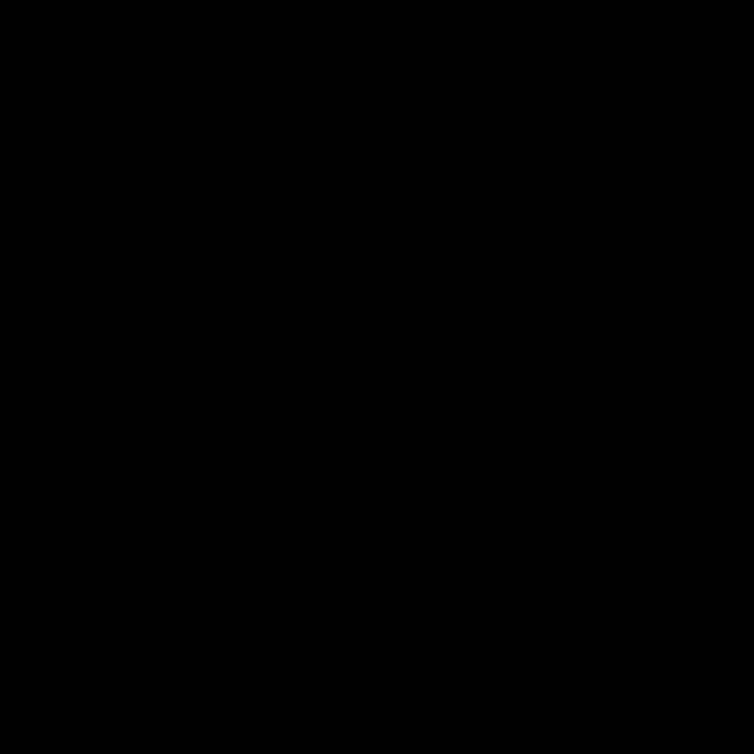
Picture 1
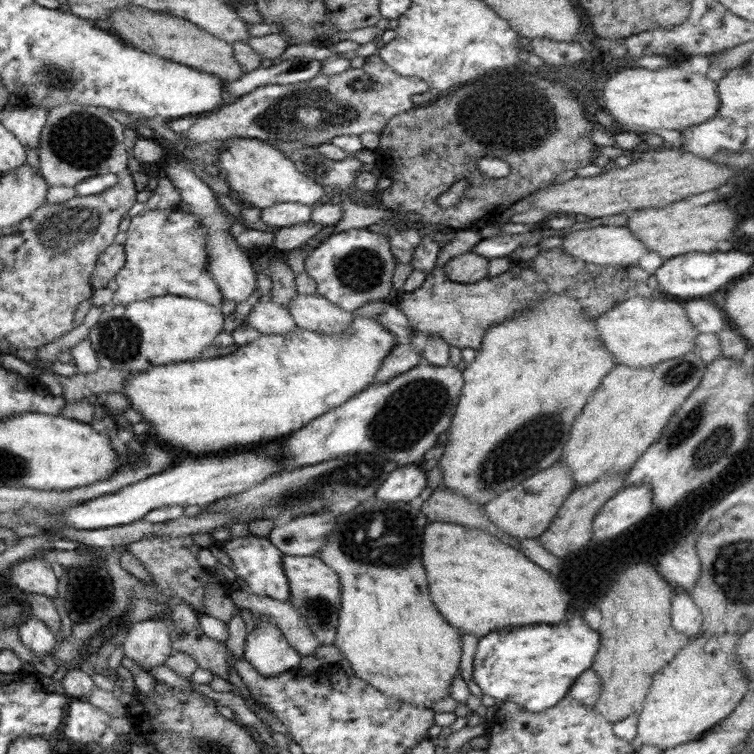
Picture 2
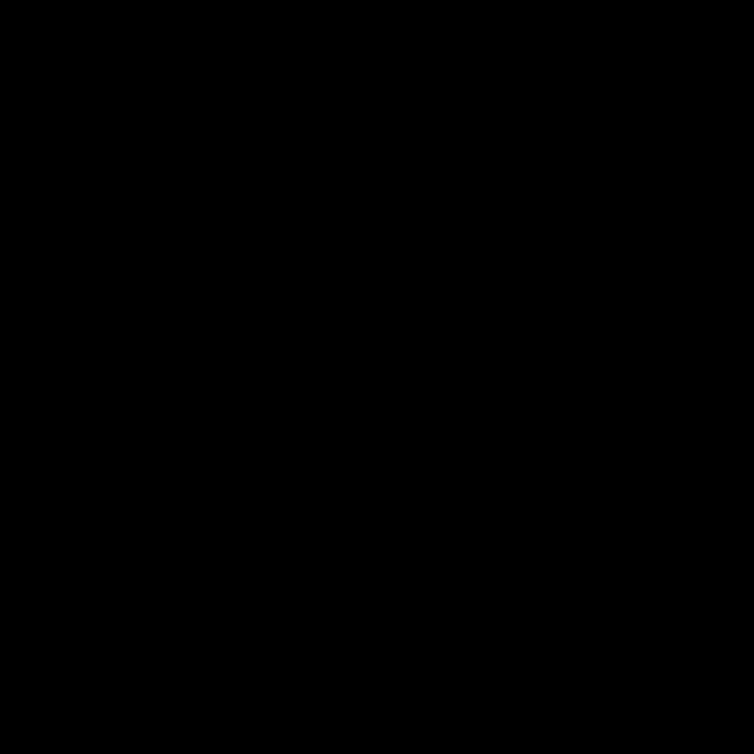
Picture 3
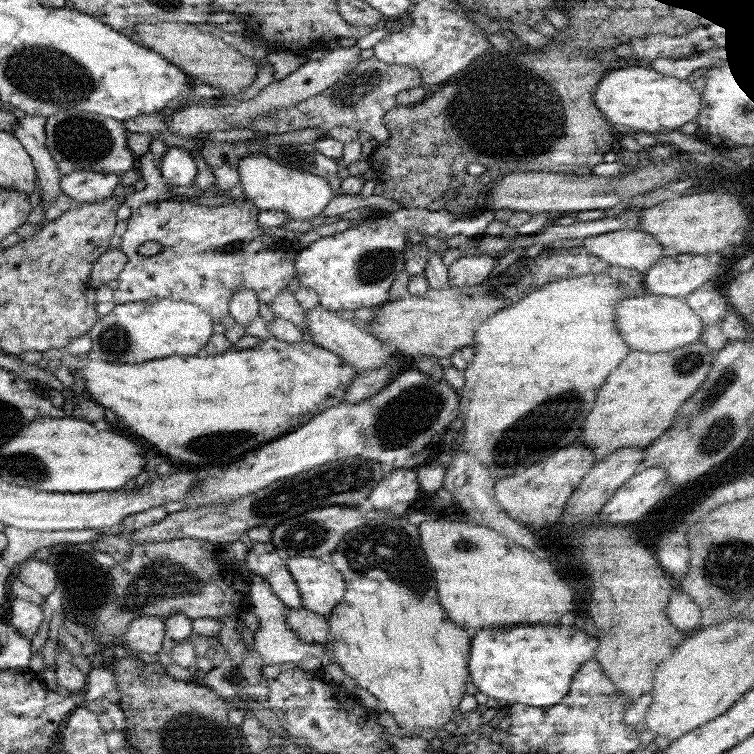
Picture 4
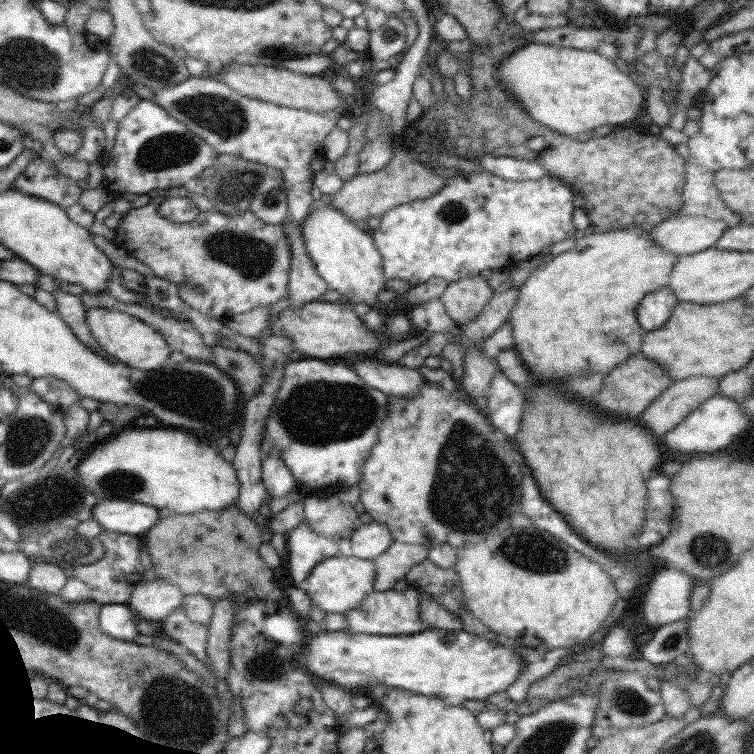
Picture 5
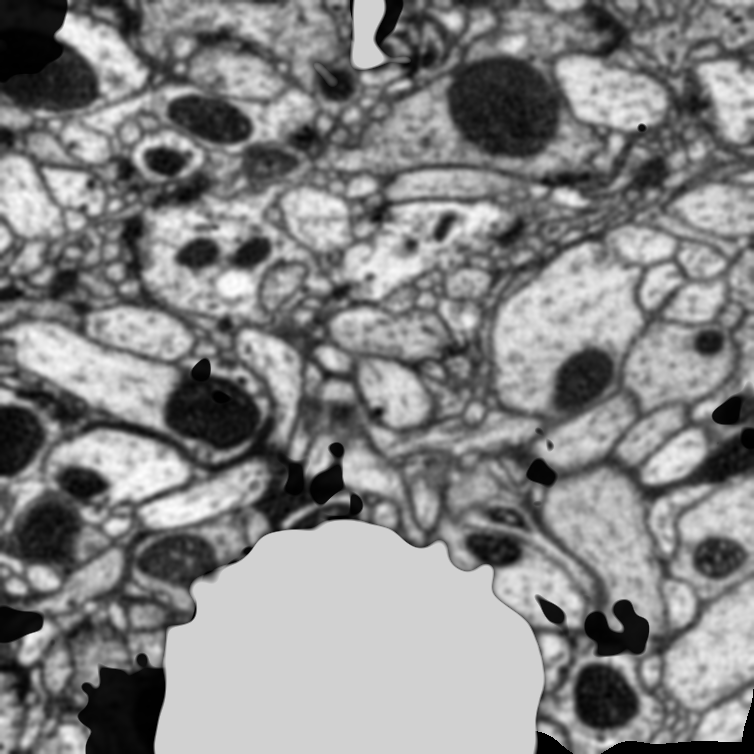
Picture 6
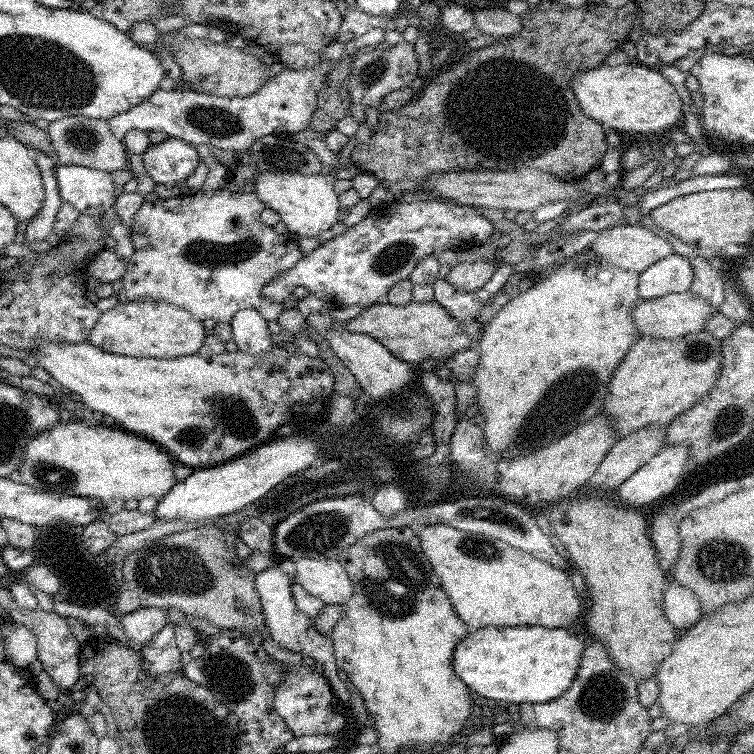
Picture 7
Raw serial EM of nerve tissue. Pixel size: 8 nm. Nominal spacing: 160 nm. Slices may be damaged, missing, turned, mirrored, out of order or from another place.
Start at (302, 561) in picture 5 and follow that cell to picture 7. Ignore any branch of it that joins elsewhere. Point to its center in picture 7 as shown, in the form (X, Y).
(290, 628)

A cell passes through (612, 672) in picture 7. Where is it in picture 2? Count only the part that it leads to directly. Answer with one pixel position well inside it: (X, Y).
(572, 745)

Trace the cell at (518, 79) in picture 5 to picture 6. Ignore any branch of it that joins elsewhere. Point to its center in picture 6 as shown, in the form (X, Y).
(599, 93)

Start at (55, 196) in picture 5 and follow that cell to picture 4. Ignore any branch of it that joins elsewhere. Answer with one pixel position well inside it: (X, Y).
(83, 188)

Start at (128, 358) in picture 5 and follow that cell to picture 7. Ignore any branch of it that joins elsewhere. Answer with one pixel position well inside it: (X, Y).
(146, 330)

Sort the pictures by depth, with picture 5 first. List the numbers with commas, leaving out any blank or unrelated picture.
5, 6, 7, 4, 2

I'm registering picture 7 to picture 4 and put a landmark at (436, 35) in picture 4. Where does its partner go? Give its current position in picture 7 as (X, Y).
(436, 35)

